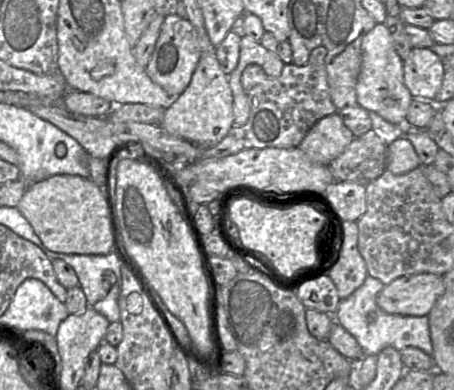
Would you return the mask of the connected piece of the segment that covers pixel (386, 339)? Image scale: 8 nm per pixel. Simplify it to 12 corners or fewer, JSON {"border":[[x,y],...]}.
{"border":[[368,275],[334,320],[363,355],[385,347],[433,353],[429,317],[389,314]]}

